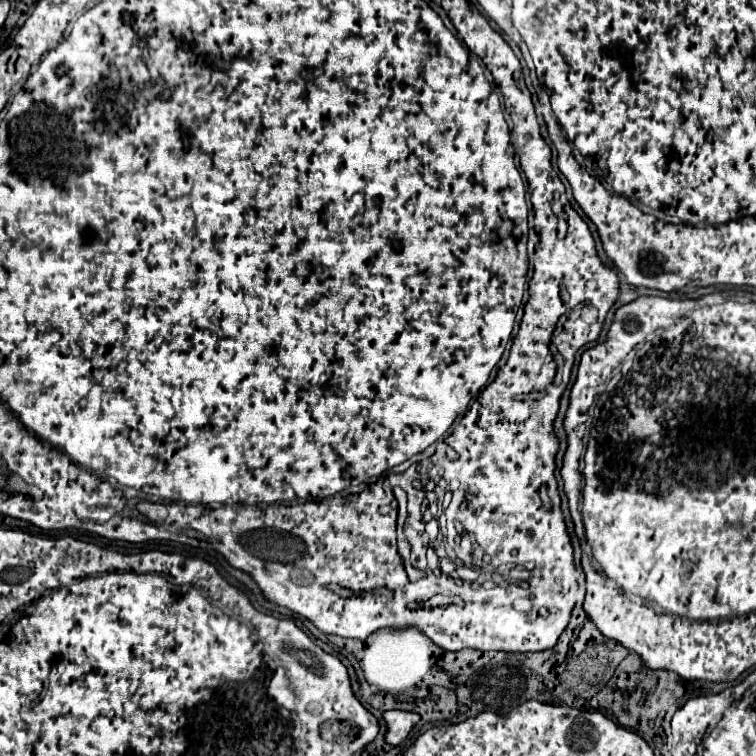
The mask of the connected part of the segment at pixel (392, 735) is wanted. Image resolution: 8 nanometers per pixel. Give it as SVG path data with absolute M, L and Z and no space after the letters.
M386 711L384 715L384 721L386 721L386 735L384 735L384 741L392 747L400 745L406 735L410 733L410 729L420 721L420 717L416 713L410 713L410 711Z

